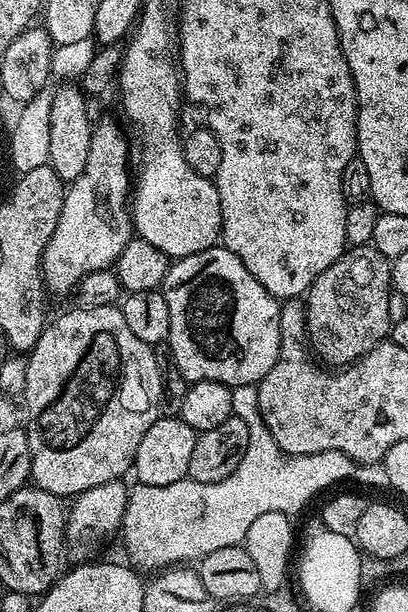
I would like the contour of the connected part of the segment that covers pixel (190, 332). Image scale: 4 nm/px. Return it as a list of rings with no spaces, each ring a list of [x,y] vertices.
[[[214,246],[196,252],[190,256],[183,256],[174,259],[169,265],[164,282],[161,283],[160,291],[165,293],[165,301],[167,302],[167,310],[169,311],[169,338],[167,341],[167,348],[173,351],[171,356],[172,363],[176,364],[177,369],[181,371],[181,375],[185,377],[186,381],[196,382],[199,380],[214,380],[220,384],[228,384],[230,389],[241,387],[244,384],[256,385],[269,370],[271,366],[275,366],[277,355],[281,349],[280,340],[280,310],[281,304],[278,297],[272,296],[271,293],[265,289],[263,285],[252,276],[247,270],[247,266],[243,266],[243,262],[239,259],[230,248],[224,246]]]

